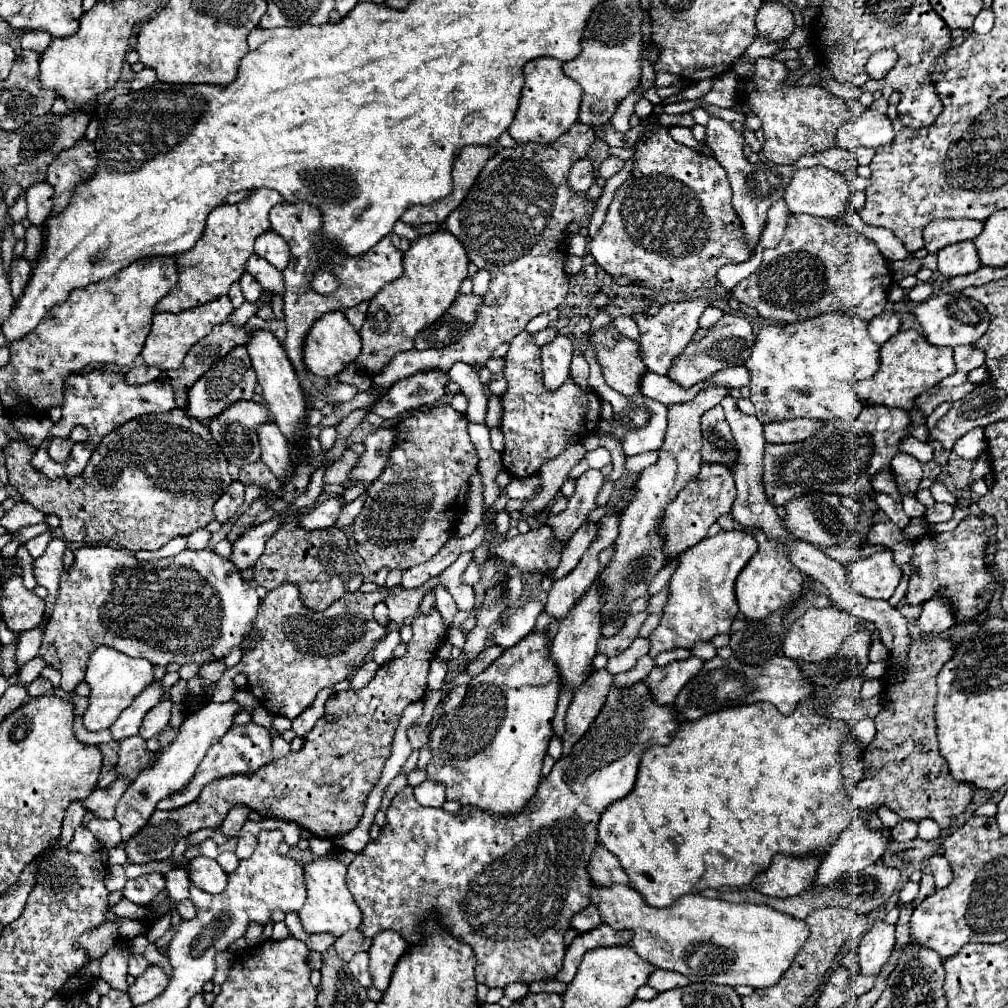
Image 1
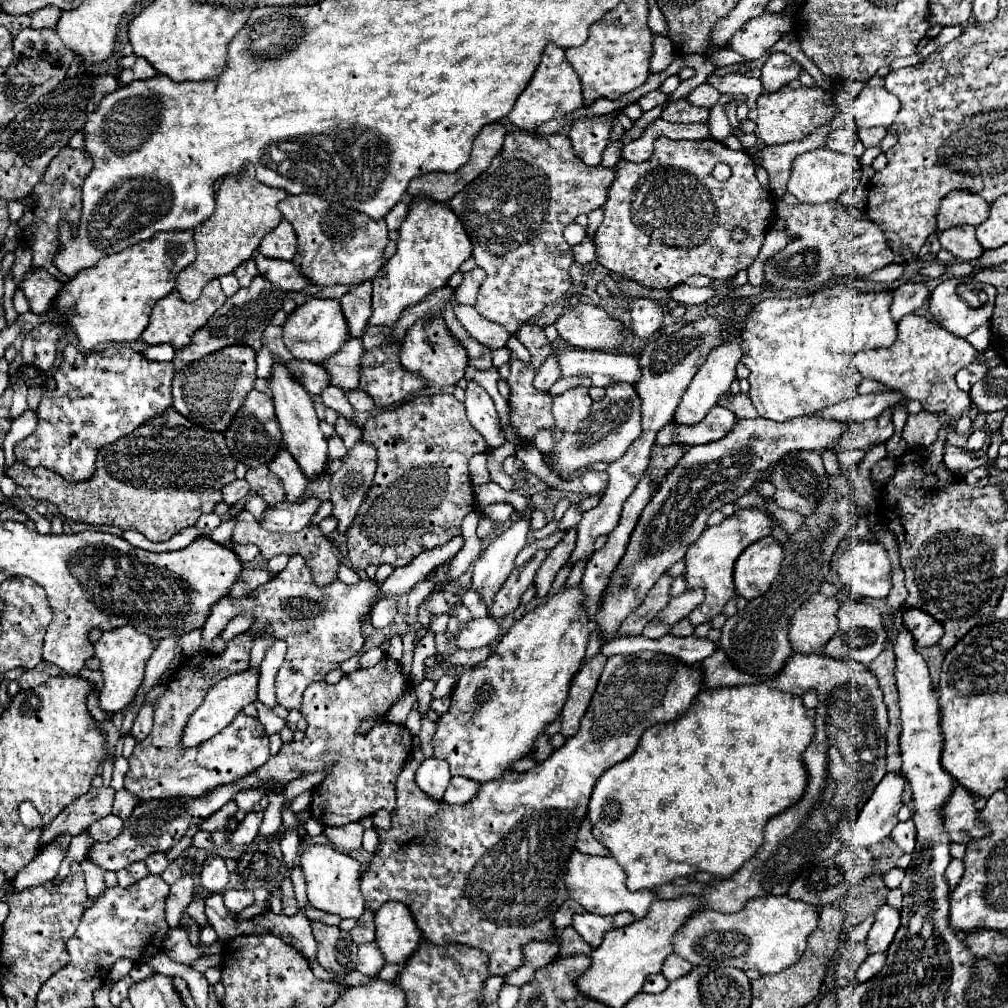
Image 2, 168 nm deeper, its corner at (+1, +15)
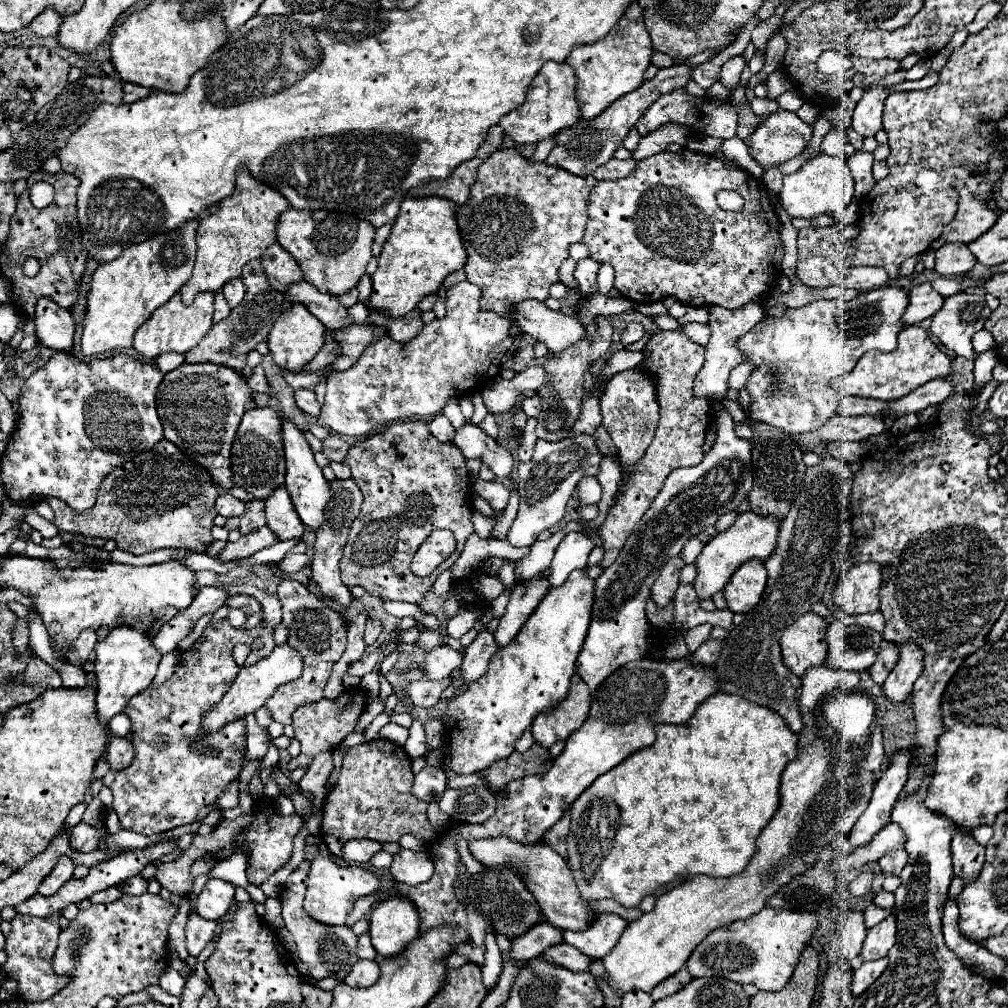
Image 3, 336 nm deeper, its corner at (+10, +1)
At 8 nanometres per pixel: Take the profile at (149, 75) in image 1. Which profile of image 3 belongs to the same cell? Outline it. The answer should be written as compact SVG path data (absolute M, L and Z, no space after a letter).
M124 82L122 86L124 86L124 102L138 102L152 92L150 88L144 88L144 86L138 86L132 82Z

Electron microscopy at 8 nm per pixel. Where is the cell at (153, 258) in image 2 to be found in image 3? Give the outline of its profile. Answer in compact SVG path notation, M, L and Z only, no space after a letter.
M188 222L186 226L180 226L178 230L172 230L170 234L162 234L158 238L150 238L146 242L140 242L138 246L126 248L116 260L100 264L96 272L92 274L90 292L88 292L88 306L84 316L84 332L82 332L82 354L94 356L102 352L110 352L116 348L132 348L132 334L152 316L152 312L166 304L184 282L188 282L192 274L192 266L196 260L196 234L198 222Z

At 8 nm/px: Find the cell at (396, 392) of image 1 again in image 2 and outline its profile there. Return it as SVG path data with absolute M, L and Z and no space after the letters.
M429 316L423 320L417 320L403 338L401 344L401 364L405 370L419 374L431 388L443 388L443 386L457 386L457 382L465 374L465 366L469 362L467 350L455 342L451 336L447 336L447 324L441 316Z

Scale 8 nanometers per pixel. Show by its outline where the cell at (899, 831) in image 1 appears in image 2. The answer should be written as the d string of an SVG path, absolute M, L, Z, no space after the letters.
M911 820L907 822L899 822L897 828L891 832L889 836L905 854L911 854L913 852L913 846L915 846L915 824Z

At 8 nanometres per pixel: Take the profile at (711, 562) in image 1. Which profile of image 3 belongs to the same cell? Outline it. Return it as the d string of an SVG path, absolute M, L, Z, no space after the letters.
M744 512L738 516L738 520L724 532L720 532L716 538L712 538L708 544L704 544L702 552L696 558L696 578L694 578L694 590L700 600L710 600L716 592L720 592L736 568L740 568L750 558L768 558L770 552L776 548L778 538L778 522L770 522L770 518L758 518L758 514Z

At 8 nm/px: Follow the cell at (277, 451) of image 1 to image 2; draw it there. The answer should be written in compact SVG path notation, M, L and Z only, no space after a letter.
M281 450L279 456L269 464L271 472L279 476L285 488L285 500L287 502L301 502L307 490L307 478L301 472L299 464L293 460L293 456L287 450Z

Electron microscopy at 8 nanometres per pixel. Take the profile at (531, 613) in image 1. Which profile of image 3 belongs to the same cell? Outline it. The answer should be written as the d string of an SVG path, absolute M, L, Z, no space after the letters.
M438 646L438 648L430 650L430 654L424 662L426 680L438 680L438 678L452 674L452 670L462 666L464 656L466 656L464 650L454 650L450 646Z

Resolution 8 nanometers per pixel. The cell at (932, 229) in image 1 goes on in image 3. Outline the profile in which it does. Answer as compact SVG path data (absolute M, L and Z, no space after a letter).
M964 188L960 192L958 210L954 220L944 228L942 242L962 242L970 244L978 236L982 236L992 222L998 218L998 212L992 210L990 204L974 200L974 196Z

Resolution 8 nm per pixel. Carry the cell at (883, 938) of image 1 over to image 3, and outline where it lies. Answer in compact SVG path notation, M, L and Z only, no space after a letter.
M890 914L880 924L876 924L874 928L868 930L860 958L862 960L884 958L888 954L888 950L894 946L894 942L896 942L896 922L894 922L894 916Z

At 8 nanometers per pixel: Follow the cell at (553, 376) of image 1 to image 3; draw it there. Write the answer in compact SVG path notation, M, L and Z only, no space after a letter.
M532 396L532 398L524 398L522 400L522 410L528 414L528 416L538 416L540 412L540 396Z

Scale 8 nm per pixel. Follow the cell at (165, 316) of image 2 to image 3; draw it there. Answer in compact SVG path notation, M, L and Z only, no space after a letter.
M200 292L194 298L192 306L184 306L180 300L180 294L174 294L164 306L156 308L154 314L144 322L144 326L134 334L134 350L152 360L166 352L184 354L192 350L208 334L212 326L212 312L214 312L212 302L214 302L212 292Z

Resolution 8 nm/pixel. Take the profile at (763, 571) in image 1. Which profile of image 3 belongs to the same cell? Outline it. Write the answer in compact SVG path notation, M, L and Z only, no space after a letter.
M754 558L744 562L724 586L724 596L728 608L738 614L750 612L758 602L766 586L766 568L764 562Z

